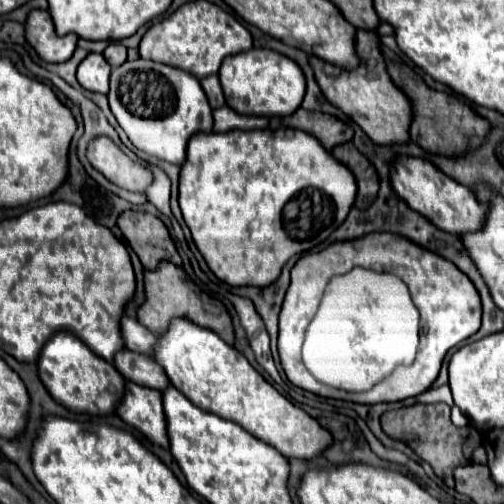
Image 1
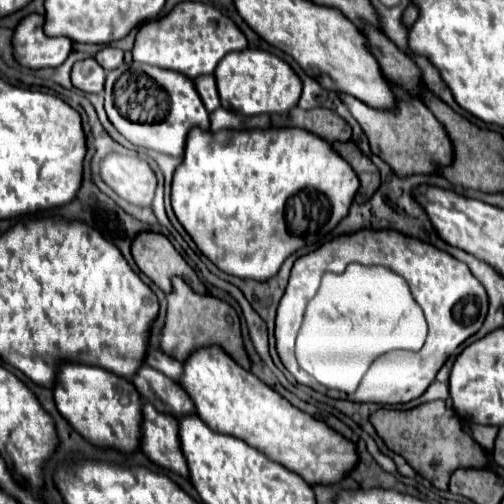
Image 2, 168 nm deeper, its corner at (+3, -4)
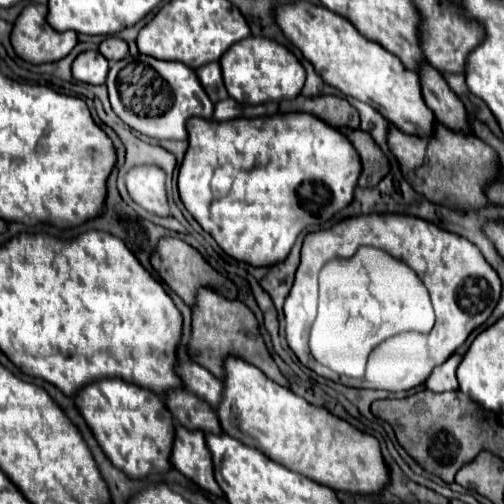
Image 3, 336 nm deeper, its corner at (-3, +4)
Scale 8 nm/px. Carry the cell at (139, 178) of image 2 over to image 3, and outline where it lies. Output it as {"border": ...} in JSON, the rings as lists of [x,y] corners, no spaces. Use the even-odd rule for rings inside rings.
{"border":[[[153,164],[133,166],[125,176],[125,186],[131,198],[145,210],[169,216],[167,192],[165,192],[165,172]]]}

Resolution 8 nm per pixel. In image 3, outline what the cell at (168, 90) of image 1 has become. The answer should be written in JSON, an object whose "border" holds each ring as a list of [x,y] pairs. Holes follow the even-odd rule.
{"border":[[[143,54],[129,56],[111,66],[107,88],[113,112],[127,126],[155,140],[187,140],[189,118],[213,116],[213,102],[203,92],[195,70],[187,68],[185,64],[165,62]]]}

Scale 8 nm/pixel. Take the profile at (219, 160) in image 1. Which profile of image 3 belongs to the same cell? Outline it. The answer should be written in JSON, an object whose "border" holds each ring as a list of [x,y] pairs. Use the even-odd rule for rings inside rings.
{"border":[[[305,112],[227,122],[191,118],[187,122],[189,150],[179,168],[179,196],[191,216],[235,260],[267,266],[285,260],[297,236],[313,224],[327,222],[347,208],[361,176],[361,160],[351,142],[333,126]]]}

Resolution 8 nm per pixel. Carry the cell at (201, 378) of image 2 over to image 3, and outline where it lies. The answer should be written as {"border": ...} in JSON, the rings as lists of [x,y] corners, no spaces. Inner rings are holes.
{"border":[[[235,354],[223,358],[223,368],[223,394],[215,406],[223,432],[251,448],[263,450],[271,460],[289,470],[309,476],[317,484],[325,484],[333,490],[369,494],[379,492],[389,482],[387,466],[375,436],[357,430],[325,408],[309,404],[305,398],[269,380],[259,368]]]}

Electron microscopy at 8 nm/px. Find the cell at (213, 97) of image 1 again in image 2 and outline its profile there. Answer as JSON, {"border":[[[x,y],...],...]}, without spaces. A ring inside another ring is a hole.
{"border":[[[209,74],[209,76],[199,76],[195,80],[195,88],[207,108],[207,112],[213,112],[217,110],[221,104],[219,104],[219,94],[217,94],[217,86],[215,86],[215,76]]]}

